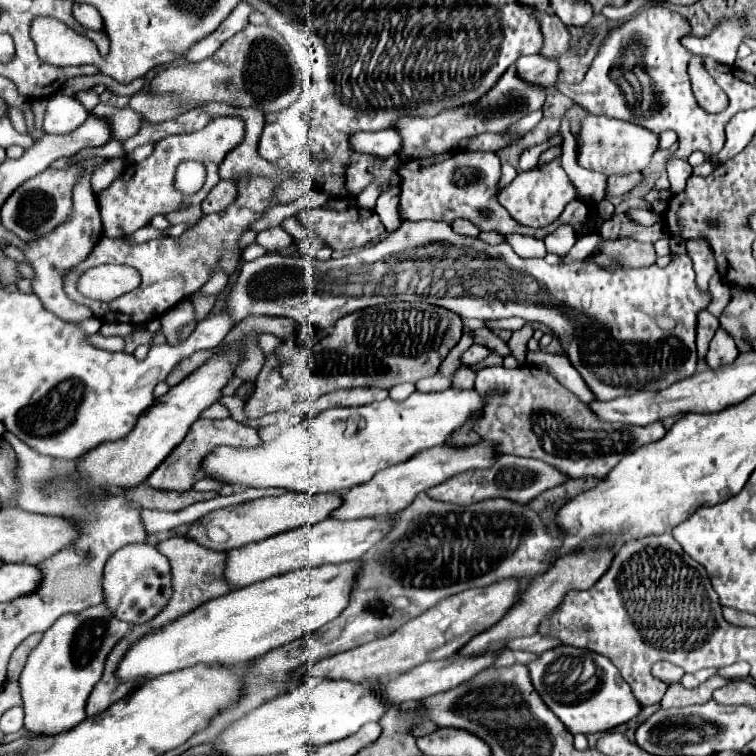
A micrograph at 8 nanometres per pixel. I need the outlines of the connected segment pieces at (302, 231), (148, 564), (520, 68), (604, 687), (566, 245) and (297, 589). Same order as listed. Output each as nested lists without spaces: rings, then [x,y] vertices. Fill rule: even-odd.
[[[296,217],[286,219],[281,225],[292,236],[294,241],[301,241],[308,235],[306,229],[299,223]]]
[[[149,542],[129,544],[107,560],[103,588],[105,588],[105,602],[119,620],[131,624],[145,624],[155,614],[159,614],[167,604],[167,600],[171,598],[169,560]]]
[[[521,56],[517,60],[517,72],[523,80],[539,86],[551,86],[557,82],[561,74],[561,66],[557,60],[547,60],[545,56]]]
[[[575,646],[547,650],[529,664],[529,672],[543,702],[571,734],[607,732],[637,718],[641,712],[641,704],[635,700],[629,684],[619,676],[619,670],[611,664],[611,660],[597,652]]]
[[[561,224],[557,230],[543,236],[547,252],[559,254],[559,256],[565,256],[571,250],[571,246],[575,244],[575,240],[577,240],[575,230],[569,224]]]
[[[351,560],[343,564],[323,564],[319,568],[285,572],[283,576],[273,576],[261,580],[259,584],[237,588],[141,638],[125,654],[117,676],[121,680],[149,680],[195,664],[237,666],[251,662],[253,658],[307,636],[335,620],[343,608],[347,608],[359,572],[361,562]]]

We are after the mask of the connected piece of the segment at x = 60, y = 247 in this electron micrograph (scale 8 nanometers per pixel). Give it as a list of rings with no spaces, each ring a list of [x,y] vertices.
[[[87,156],[79,162],[81,176],[77,178],[75,188],[73,188],[73,212],[71,212],[71,216],[65,220],[65,224],[59,224],[59,228],[55,228],[55,232],[49,232],[47,236],[43,236],[39,240],[31,240],[21,248],[21,252],[25,254],[29,266],[35,270],[35,276],[31,280],[33,292],[41,298],[41,302],[47,310],[51,310],[59,318],[71,320],[71,322],[81,322],[81,320],[91,318],[89,308],[83,308],[81,304],[75,304],[63,292],[61,278],[63,278],[63,272],[67,272],[75,264],[83,262],[91,254],[91,250],[95,248],[97,240],[103,236],[99,206],[97,206],[97,200],[95,200],[95,192],[91,188],[91,174],[103,162],[105,162],[105,158],[99,158],[99,156]]]

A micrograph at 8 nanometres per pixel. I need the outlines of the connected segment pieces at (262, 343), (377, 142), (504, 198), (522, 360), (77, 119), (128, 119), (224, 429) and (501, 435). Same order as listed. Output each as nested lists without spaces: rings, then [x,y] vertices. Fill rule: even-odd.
[[[261,334],[259,336],[259,348],[265,352],[265,354],[275,354],[277,346],[281,344],[281,340],[273,334]]]
[[[387,128],[383,132],[357,132],[349,138],[351,148],[355,152],[371,152],[377,156],[391,156],[397,154],[401,148],[401,138],[393,128]]]
[[[553,160],[551,164],[545,166],[537,166],[535,170],[517,174],[517,178],[501,190],[499,194],[499,202],[503,208],[509,210],[509,214],[525,224],[525,226],[547,226],[554,222],[563,212],[566,205],[576,198],[575,187],[571,184],[565,170],[561,168],[559,160]]]
[[[526,324],[523,328],[512,333],[508,346],[520,364],[526,364],[527,343],[533,336],[533,329]]]
[[[55,94],[47,102],[43,130],[47,134],[69,134],[87,120],[87,110],[74,96]]]
[[[103,102],[97,104],[91,114],[107,118],[113,128],[113,138],[117,138],[117,140],[127,140],[127,138],[135,136],[141,130],[143,120],[145,120],[139,112],[135,112],[131,108],[113,108]]]
[[[199,418],[189,434],[185,436],[185,440],[155,468],[155,472],[151,472],[151,476],[147,478],[147,484],[159,490],[191,490],[193,484],[205,476],[201,462],[205,456],[209,456],[209,452],[213,452],[219,446],[239,446],[239,448],[253,448],[259,446],[261,438],[257,436],[257,430],[245,424],[235,422],[233,418],[225,418],[225,420],[205,420]]]
[[[489,366],[477,370],[475,388],[487,392],[491,388],[501,390],[501,396],[489,400],[483,418],[475,424],[475,432],[485,440],[495,440],[505,454],[537,458],[569,478],[581,476],[605,476],[625,454],[635,448],[655,442],[665,436],[661,422],[649,426],[627,426],[601,422],[573,392],[563,388],[549,372],[533,366],[505,368]]]

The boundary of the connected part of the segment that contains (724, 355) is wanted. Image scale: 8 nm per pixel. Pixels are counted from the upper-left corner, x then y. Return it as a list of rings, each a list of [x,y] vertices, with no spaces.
[[[721,326],[715,332],[711,344],[709,344],[709,354],[707,354],[707,364],[711,368],[723,366],[723,364],[731,364],[731,360],[737,356],[737,346],[735,340],[729,332],[725,332]]]

